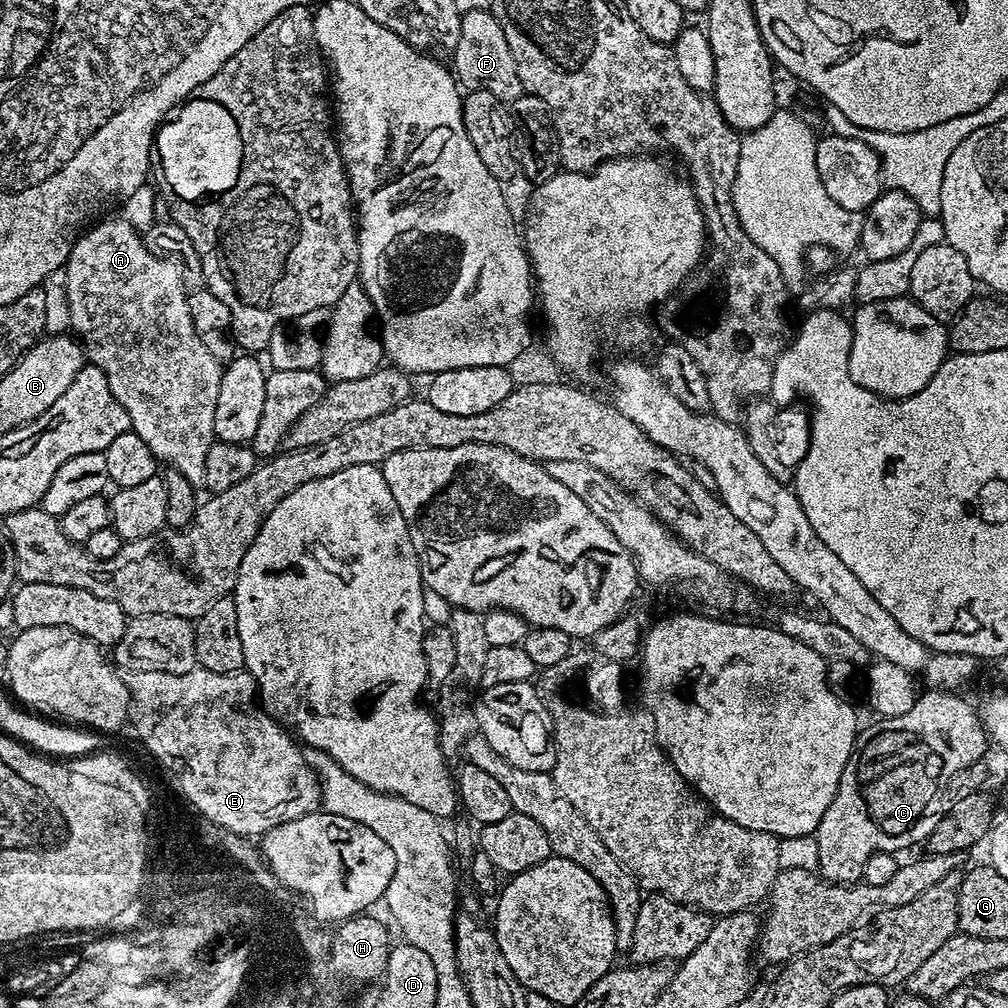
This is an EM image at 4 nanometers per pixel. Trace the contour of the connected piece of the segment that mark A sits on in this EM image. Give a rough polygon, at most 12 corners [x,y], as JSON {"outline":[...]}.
{"outline":[[127,219],[77,236],[68,326],[204,488],[222,366]]}

